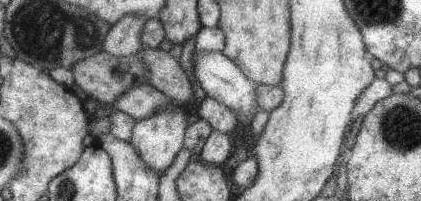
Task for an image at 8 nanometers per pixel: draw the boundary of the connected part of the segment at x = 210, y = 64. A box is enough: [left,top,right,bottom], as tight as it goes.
[191,51,258,124]

